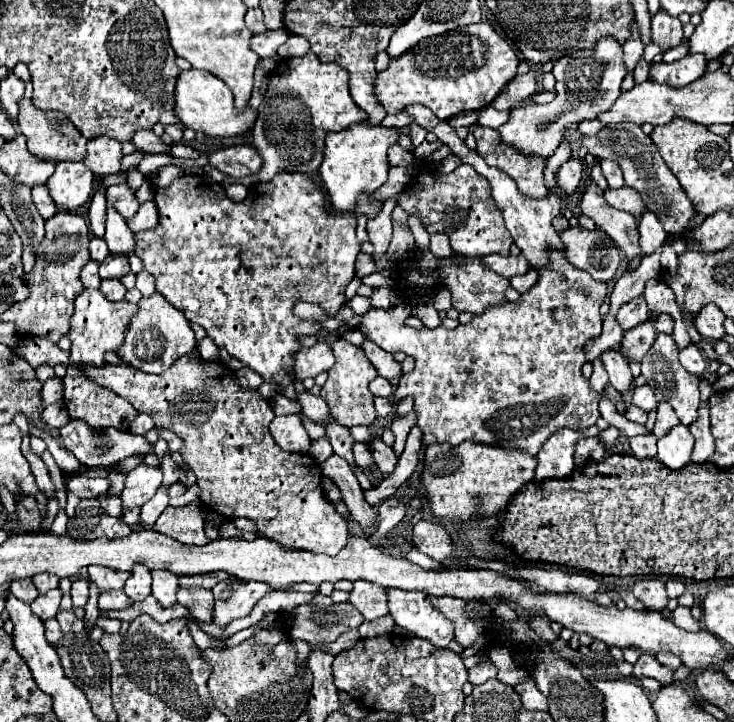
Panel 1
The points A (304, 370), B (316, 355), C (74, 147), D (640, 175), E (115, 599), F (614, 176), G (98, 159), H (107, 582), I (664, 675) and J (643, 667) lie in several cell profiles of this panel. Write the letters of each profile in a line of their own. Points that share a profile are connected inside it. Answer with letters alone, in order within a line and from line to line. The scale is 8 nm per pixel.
A B
C
D
E
F
G
H
I J

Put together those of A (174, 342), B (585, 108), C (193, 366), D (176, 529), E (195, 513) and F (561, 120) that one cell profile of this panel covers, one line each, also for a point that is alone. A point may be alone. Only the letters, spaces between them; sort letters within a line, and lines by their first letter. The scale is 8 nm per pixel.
A
B F
C
D E

